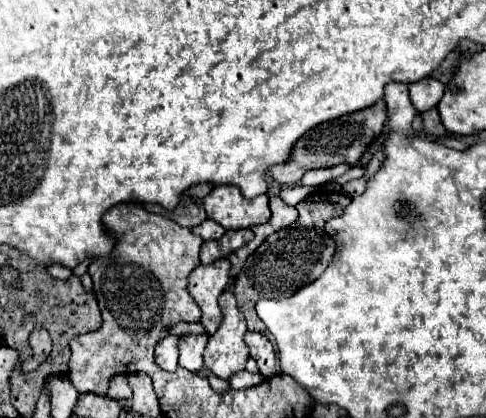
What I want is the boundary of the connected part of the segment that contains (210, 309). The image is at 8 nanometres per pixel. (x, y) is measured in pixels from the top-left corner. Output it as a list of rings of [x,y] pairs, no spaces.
[[[215,260],[207,266],[199,264],[189,276],[187,288],[203,312],[201,324],[205,326],[209,336],[215,334],[215,330],[223,322],[223,312],[217,304],[217,298],[231,284],[233,284],[233,276],[231,276],[229,260]]]

